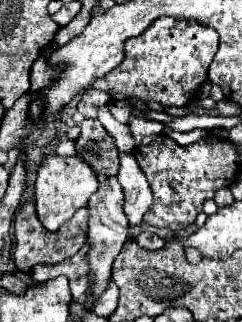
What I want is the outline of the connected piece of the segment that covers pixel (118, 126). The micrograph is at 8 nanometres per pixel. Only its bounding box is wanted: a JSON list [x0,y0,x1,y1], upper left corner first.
[99,108,135,152]

